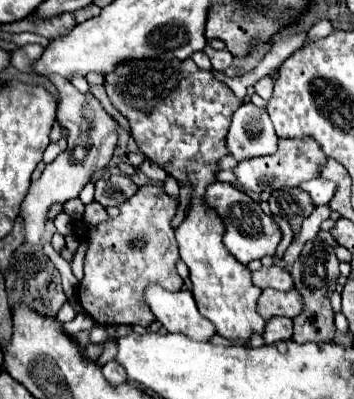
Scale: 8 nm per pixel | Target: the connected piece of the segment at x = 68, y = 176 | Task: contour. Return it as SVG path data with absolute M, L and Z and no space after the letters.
M51 78L51 82L57 86L61 104L57 120L63 128L69 130L69 148L59 154L47 168L43 170L39 180L33 180L29 186L29 192L25 200L21 202L21 220L23 220L23 236L25 244L39 244L45 234L45 222L49 208L55 204L65 204L71 198L77 198L83 186L91 180L93 172L105 168L113 156L115 144L117 144L117 122L101 108L99 100L93 94L81 94L71 82L65 82L63 78Z

